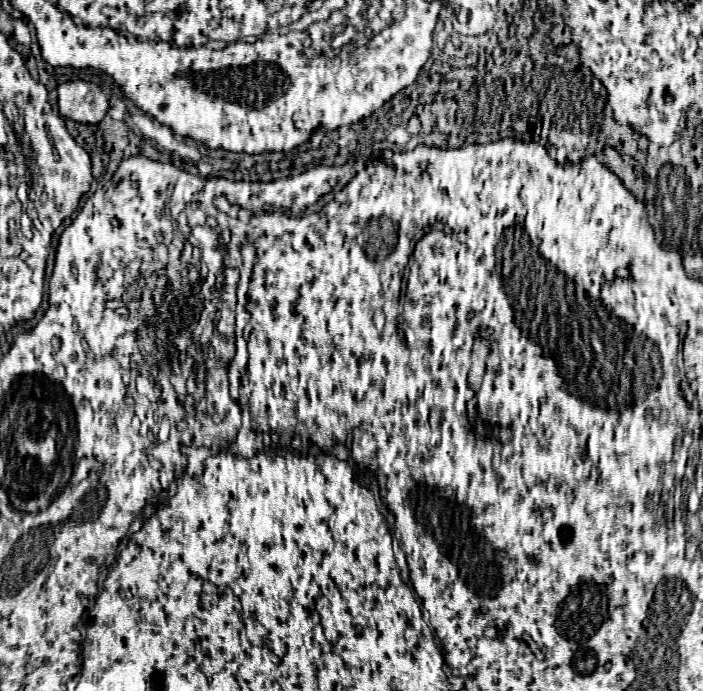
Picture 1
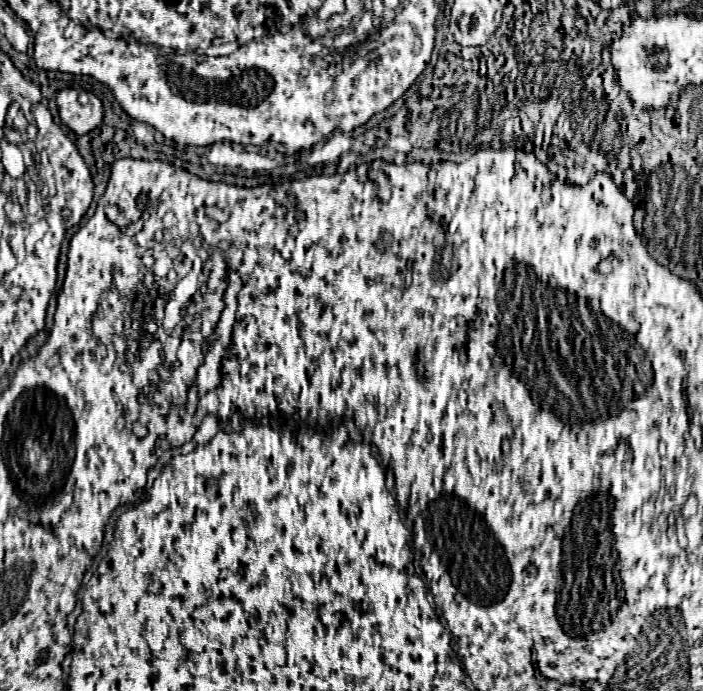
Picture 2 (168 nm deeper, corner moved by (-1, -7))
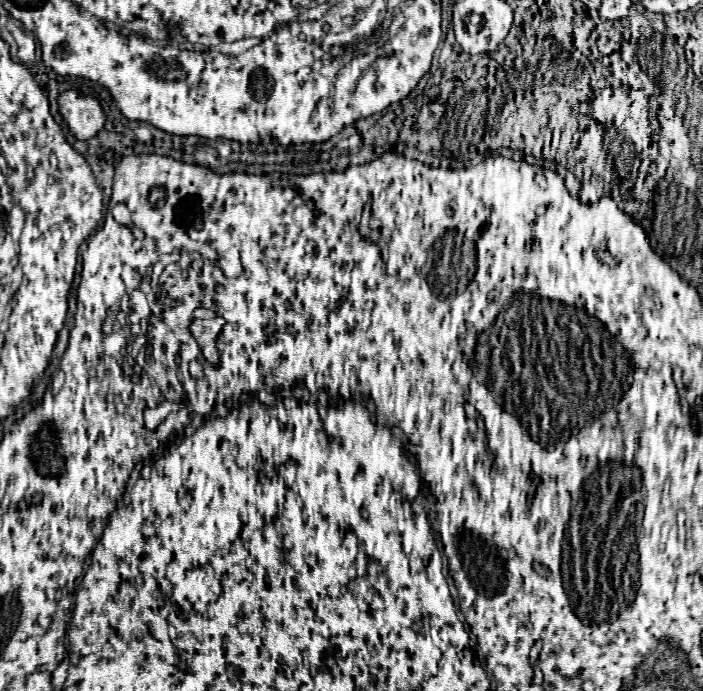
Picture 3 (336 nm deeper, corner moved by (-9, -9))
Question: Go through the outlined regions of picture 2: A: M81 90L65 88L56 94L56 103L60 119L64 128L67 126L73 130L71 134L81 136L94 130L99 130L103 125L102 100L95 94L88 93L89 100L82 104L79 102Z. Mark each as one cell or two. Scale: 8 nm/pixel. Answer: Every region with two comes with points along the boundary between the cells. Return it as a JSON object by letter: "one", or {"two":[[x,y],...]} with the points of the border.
{"A":"one"}

